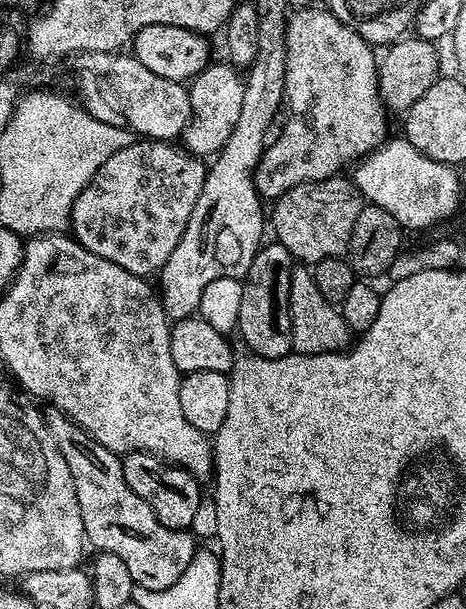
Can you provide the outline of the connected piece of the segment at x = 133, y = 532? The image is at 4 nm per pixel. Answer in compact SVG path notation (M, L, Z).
M50 412L47 424L63 459L67 459L71 479L75 479L75 495L83 515L86 542L92 548L94 545L94 550L119 555L127 571L131 571L136 588L161 591L175 583L199 548L198 542L193 542L192 532L163 527L163 523L155 519L155 511L151 511L151 507L127 487L123 479L122 458L83 432L64 413Z

